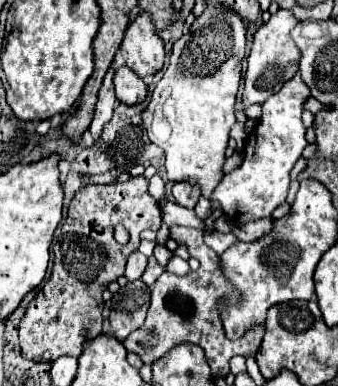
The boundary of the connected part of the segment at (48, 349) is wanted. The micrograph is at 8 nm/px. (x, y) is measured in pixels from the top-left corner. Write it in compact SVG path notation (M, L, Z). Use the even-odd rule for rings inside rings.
M143 176L129 178L127 182L113 182L107 186L83 186L75 192L69 208L67 218L61 222L59 236L53 242L53 272L51 278L43 284L35 300L31 300L21 324L19 324L19 344L25 358L35 362L53 362L63 354L69 356L81 356L83 342L93 340L101 334L101 322L103 322L103 290L109 282L115 282L125 272L125 262L131 250L139 248L139 234L143 230L159 230L161 226L161 208L159 202L147 192L149 180ZM115 224L123 224L131 232L129 244L121 246L113 238Z

